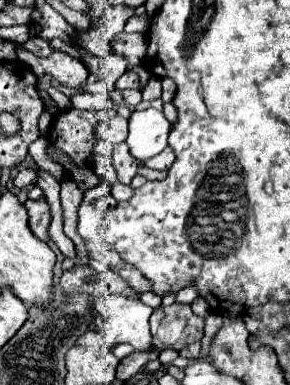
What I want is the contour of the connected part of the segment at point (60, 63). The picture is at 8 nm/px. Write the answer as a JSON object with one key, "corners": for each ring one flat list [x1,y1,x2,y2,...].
{"corners":[[53,52,47,58,47,62,31,66,31,70,37,78,49,74,63,86,83,88,83,90,85,90,85,80,89,74,89,70,79,60,73,60,71,56,65,56,63,52]]}

